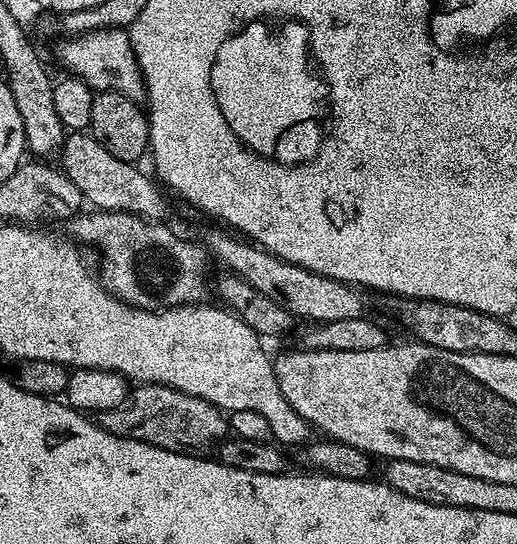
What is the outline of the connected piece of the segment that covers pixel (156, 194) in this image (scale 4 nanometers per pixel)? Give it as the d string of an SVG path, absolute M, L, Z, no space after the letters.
M91 133L69 134L62 148L63 159L64 174L78 185L85 200L93 203L97 212L122 211L125 215L138 215L141 219L167 220L168 203L164 200L161 184L149 172L148 176L146 172L139 171L141 168L137 164L118 161L118 157L114 157L114 153L103 147Z

